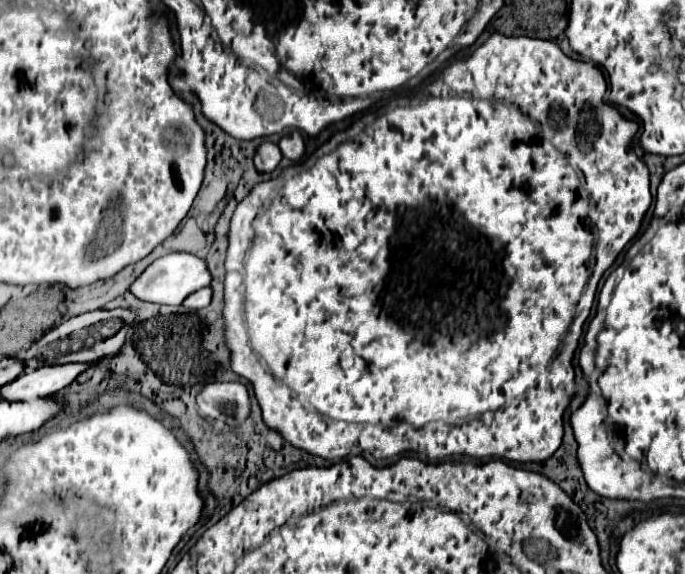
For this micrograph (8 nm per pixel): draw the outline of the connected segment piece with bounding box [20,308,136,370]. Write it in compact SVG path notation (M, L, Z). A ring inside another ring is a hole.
M114 308L114 310L94 310L70 318L50 332L46 332L38 342L34 342L20 358L26 362L30 370L36 370L44 364L68 364L68 362L94 362L100 356L114 354L126 342L130 330L134 328L136 312L132 308Z

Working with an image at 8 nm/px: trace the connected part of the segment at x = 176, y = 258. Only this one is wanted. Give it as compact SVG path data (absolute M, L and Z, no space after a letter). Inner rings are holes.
M172 252L168 256L158 258L152 262L140 276L138 280L130 286L130 292L144 302L154 302L154 304L174 304L180 306L192 292L208 286L212 282L210 270L206 270L206 260L188 254L188 252Z

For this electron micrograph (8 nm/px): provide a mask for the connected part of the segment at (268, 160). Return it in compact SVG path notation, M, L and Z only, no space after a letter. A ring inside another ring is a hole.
M264 142L254 156L254 164L260 172L274 172L276 166L280 164L280 160L282 160L282 152L272 142Z

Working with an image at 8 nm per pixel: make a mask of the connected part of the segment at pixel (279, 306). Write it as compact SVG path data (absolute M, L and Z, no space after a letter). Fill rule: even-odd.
M492 34L472 56L468 56L466 60L454 62L452 66L446 68L444 74L441 74L436 81L425 88L426 90L411 98L401 96L384 105L377 112L378 114L376 114L372 126L368 126L356 138L340 144L334 152L320 158L312 168L305 169L303 166L301 167L301 164L300 166L293 164L283 170L277 178L271 179L274 180L274 184L278 184L278 190L274 194L274 200L270 202L270 208L256 216L250 246L230 246L228 248L228 254L234 254L234 256L226 258L228 276L226 276L226 310L224 310L224 318L226 318L226 342L228 342L228 348L232 350L232 370L238 376L244 376L246 380L250 380L254 384L254 394L256 394L256 398L260 402L262 418L268 424L268 428L278 430L292 446L302 448L302 450L306 450L310 454L316 454L316 456L322 456L322 458L340 460L344 456L362 454L362 456L374 456L378 460L384 460L384 458L396 456L400 452L412 450L412 452L420 452L422 456L426 456L432 462L446 460L446 458L458 456L458 454L466 454L466 456L474 456L474 458L498 456L498 458L506 458L506 460L512 460L512 462L542 462L542 460L550 458L558 450L558 446L562 442L562 434L564 434L562 414L564 414L564 410L566 410L566 406L568 406L568 402L570 402L570 398L574 394L572 356L574 356L574 350L576 350L583 333L584 322L590 315L598 284L604 272L606 272L606 268L620 254L620 250L638 234L640 222L642 222L642 218L644 218L644 214L646 214L646 210L648 210L648 206L652 202L648 168L630 150L630 142L632 142L632 138L634 138L634 134L638 130L638 124L630 122L630 120L624 120L614 106L604 102L606 80L604 80L604 74L602 74L602 70L598 66L594 66L592 62L572 60L554 42L538 40L538 38L526 38L526 36L506 38L502 34ZM234 268L242 268L244 302L242 302L242 292L240 292L240 280L232 280L232 276L230 276L230 272L234 272Z

